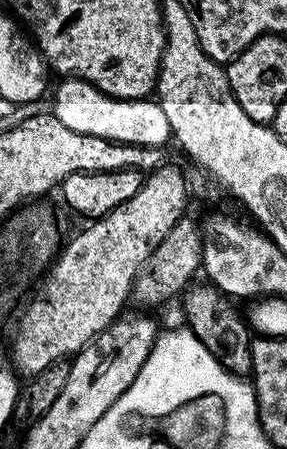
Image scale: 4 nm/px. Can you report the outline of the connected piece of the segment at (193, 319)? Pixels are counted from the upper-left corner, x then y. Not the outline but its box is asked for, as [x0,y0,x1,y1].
[183,281,253,377]

